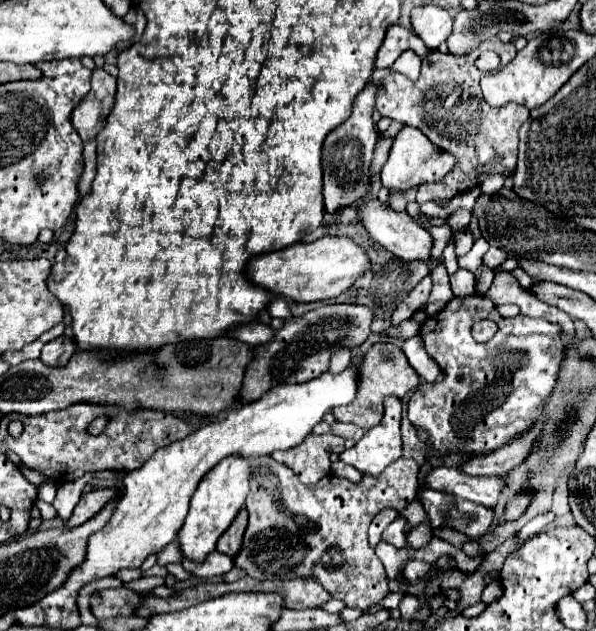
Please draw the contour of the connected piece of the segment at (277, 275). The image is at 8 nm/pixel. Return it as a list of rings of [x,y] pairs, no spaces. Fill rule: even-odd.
[[[328,235],[314,243],[294,243],[264,257],[254,257],[246,267],[246,273],[250,273],[254,283],[266,287],[270,293],[290,297],[296,303],[316,303],[346,293],[356,283],[356,277],[370,269],[372,263],[364,247],[348,237]]]

